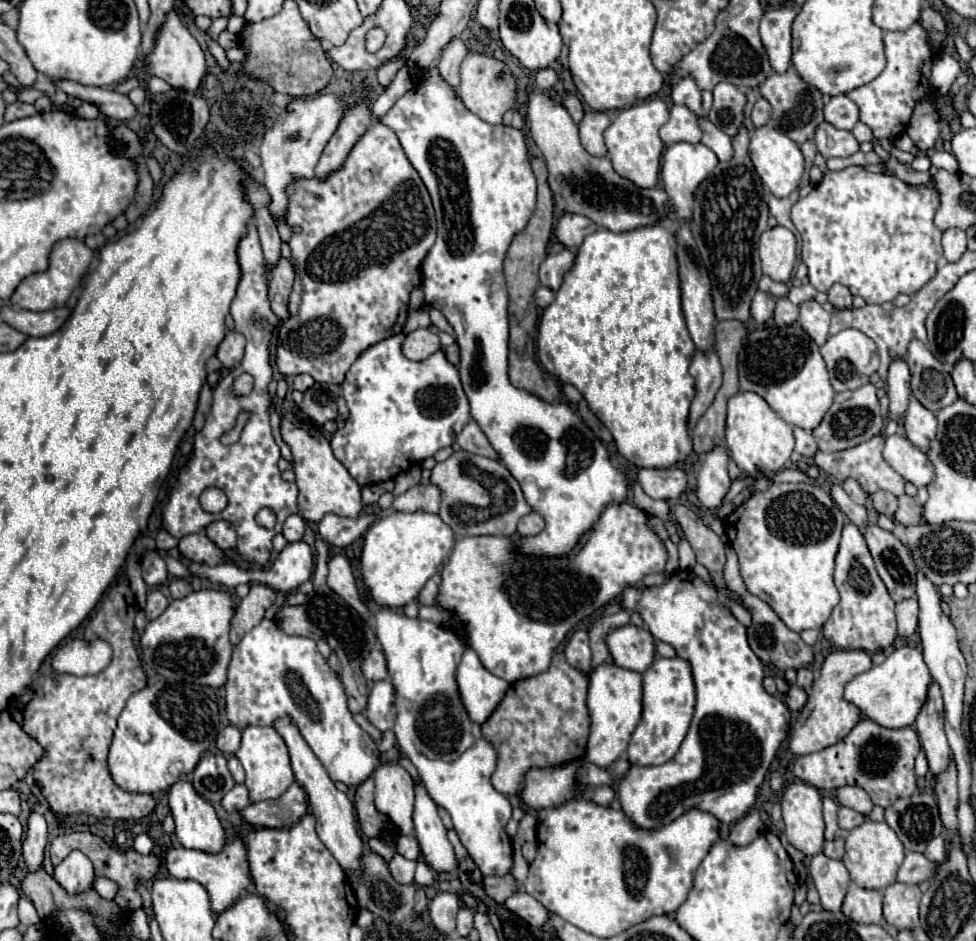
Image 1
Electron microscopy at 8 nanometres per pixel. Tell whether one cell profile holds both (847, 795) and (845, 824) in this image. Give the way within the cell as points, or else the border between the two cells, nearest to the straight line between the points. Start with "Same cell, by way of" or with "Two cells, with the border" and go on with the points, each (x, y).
Two cells, with the border (839, 805), (852, 808), (852, 810), (856, 810), (856, 812), (859, 812), (860, 814), (863, 814), (865, 817), (867, 817)

